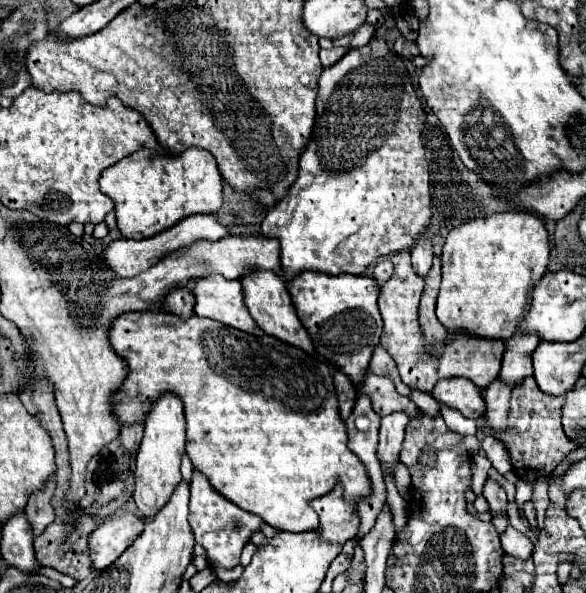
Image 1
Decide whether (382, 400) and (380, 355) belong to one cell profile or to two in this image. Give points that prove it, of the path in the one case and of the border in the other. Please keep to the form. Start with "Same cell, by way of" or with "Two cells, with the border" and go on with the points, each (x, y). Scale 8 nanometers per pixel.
Two cells, with the border (368, 372), (374, 373), (378, 376), (389, 377), (389, 379), (393, 381), (393, 383), (395, 384), (397, 391), (401, 395), (408, 396)

